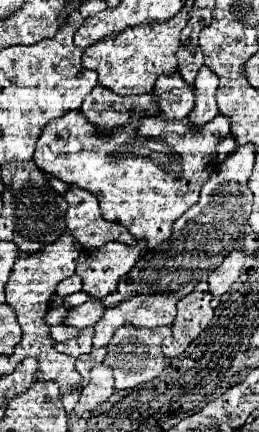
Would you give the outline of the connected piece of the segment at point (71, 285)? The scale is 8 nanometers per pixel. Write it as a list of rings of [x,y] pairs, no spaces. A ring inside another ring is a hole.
[[[73,274],[73,276],[69,276],[69,278],[65,278],[65,280],[61,280],[57,284],[57,292],[55,294],[59,298],[65,298],[65,296],[71,296],[71,294],[75,294],[79,290],[81,290],[81,278],[77,274]]]

